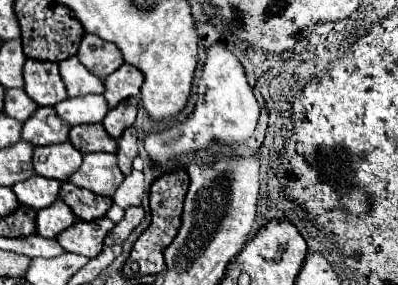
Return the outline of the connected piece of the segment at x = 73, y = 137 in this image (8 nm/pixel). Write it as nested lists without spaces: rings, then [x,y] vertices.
[[[75,125],[69,133],[69,141],[83,155],[95,151],[117,151],[117,141],[103,129],[103,125]]]

